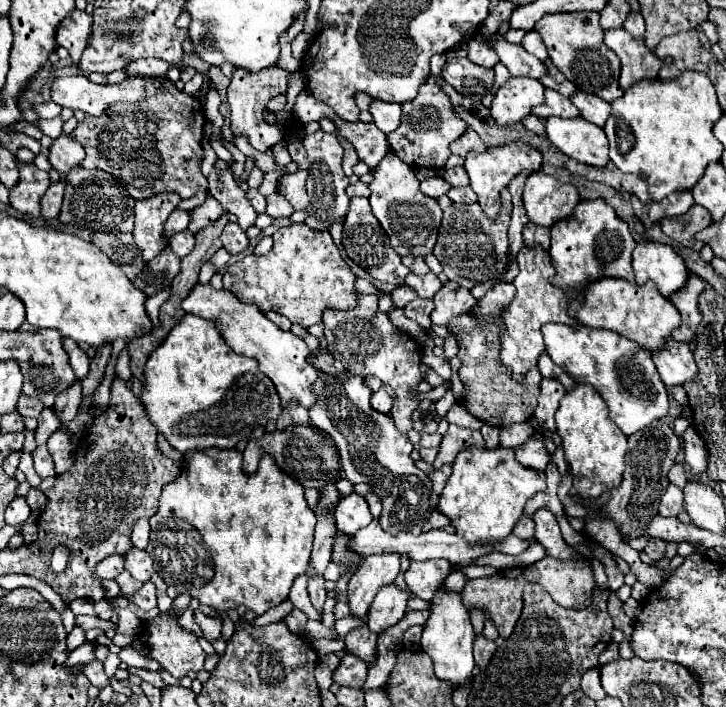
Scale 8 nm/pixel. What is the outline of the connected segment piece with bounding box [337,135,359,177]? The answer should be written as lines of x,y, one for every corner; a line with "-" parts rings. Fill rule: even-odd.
337,137
339,139
339,143
341,143
341,147
345,149
345,155
343,155
343,171
345,171
345,175
347,177
351,177
353,175
353,167
355,167
355,163
359,161
359,157
357,157
357,153
355,153
355,149
353,149
353,145
345,139
345,137

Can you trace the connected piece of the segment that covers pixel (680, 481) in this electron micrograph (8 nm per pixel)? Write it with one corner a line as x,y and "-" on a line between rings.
675,463
675,465
673,465
673,469
669,471
669,481
671,481
673,485
681,487
681,489
687,485
687,477
685,477
685,471
683,471
683,467
681,467
679,463

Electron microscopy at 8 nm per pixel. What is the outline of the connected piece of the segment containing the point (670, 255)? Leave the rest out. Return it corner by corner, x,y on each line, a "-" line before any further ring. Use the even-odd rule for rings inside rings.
637,243
633,251
633,269
637,285
653,281
663,297
671,297
685,287
689,271
685,261
669,247
661,243

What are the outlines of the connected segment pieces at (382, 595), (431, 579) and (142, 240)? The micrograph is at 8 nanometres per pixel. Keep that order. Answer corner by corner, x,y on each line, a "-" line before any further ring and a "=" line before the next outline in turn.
395,585
381,587
369,609
367,627
373,633
383,633
385,629
393,627
403,619
405,607
407,607
407,597
405,593
401,593
401,589
397,589
=
445,559
411,561
411,567
405,571
405,583
419,599
431,601
451,571
453,565
=
159,193
153,199
135,203
135,229
133,237
143,253
143,261
149,263
165,249
163,227
171,211
179,205
177,193

